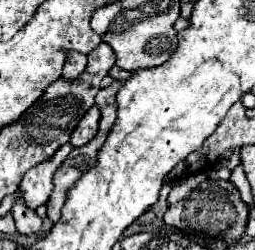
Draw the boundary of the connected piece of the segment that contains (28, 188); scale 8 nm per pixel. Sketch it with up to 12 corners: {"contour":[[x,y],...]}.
{"contour":[[62,145],[46,163],[32,167],[18,189],[28,207],[47,203],[54,173],[72,147]]}

